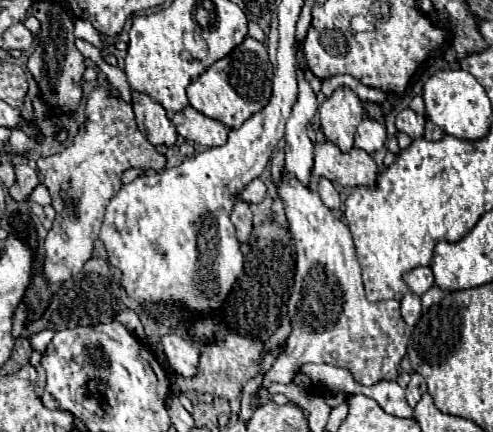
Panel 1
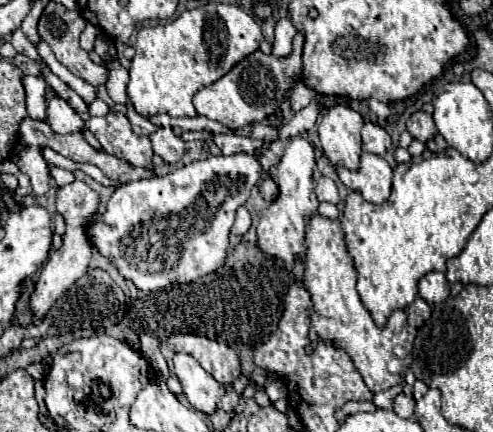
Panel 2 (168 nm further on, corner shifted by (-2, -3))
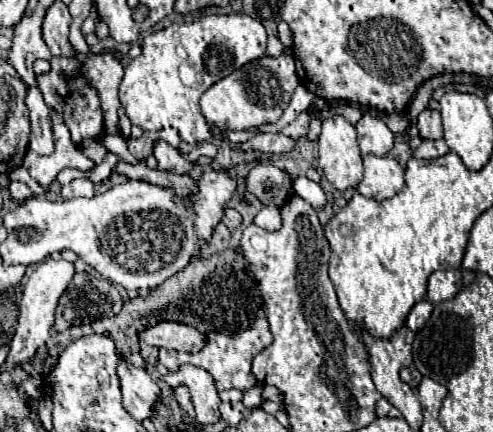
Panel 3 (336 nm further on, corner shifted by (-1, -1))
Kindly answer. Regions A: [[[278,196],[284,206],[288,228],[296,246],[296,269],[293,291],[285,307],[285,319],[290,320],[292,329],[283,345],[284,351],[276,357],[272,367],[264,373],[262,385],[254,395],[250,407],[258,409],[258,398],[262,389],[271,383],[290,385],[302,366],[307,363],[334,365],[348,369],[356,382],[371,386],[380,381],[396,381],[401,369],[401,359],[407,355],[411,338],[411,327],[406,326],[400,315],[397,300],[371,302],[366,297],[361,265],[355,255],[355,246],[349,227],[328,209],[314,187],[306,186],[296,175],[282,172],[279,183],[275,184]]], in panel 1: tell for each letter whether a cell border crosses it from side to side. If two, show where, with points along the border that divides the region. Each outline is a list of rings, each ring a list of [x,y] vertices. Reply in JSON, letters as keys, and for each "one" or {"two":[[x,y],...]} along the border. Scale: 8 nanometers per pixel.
{"A":"one"}

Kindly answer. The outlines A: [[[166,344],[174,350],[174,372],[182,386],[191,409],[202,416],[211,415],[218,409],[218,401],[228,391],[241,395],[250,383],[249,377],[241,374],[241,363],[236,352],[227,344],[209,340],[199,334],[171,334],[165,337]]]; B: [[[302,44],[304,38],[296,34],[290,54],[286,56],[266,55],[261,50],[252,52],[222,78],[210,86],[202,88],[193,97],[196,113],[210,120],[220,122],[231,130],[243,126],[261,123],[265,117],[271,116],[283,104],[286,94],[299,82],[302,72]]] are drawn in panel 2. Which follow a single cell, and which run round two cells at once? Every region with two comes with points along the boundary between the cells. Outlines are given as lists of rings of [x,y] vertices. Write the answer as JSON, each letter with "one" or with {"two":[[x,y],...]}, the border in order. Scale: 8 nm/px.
{"A":{"two":[[175,353],[184,351],[191,355],[221,383],[230,383],[241,374]]},"B":"one"}

